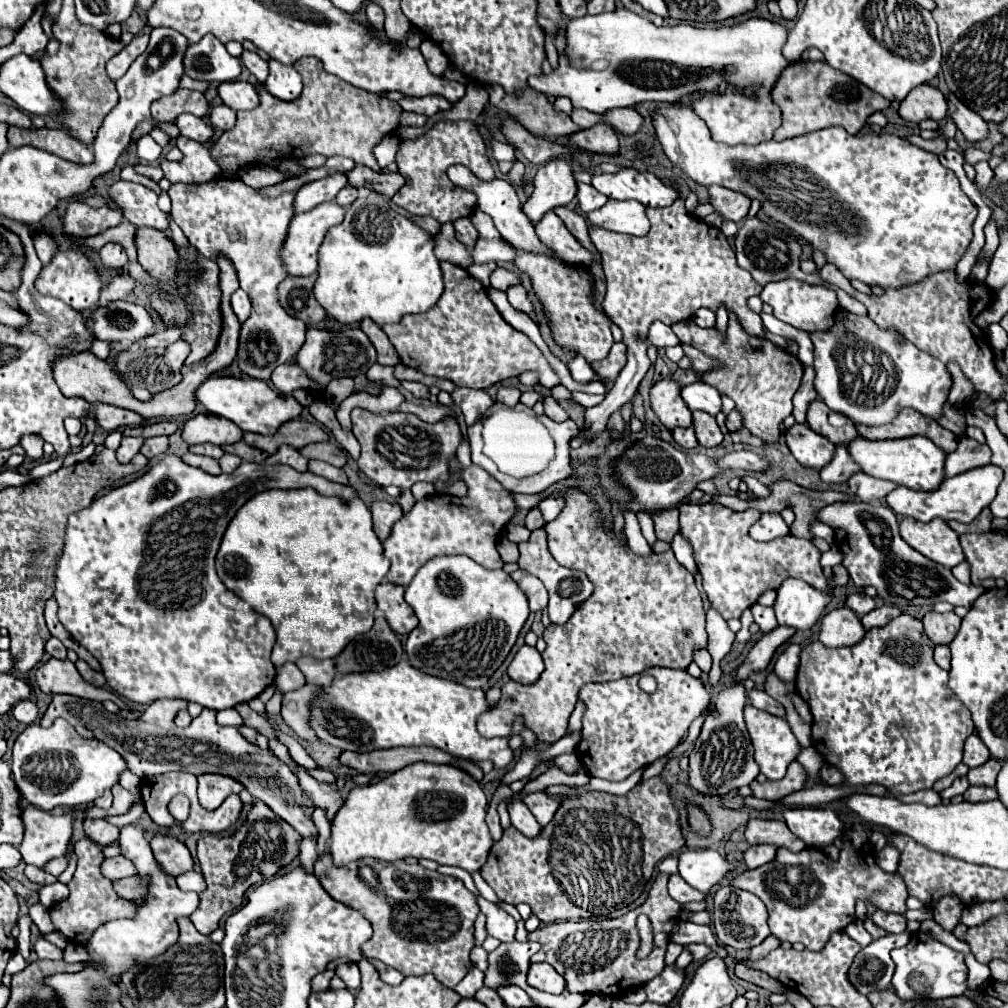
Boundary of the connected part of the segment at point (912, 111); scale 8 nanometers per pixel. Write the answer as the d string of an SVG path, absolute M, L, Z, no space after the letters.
M920 85L920 89L912 89L908 97L900 103L900 117L904 121L920 123L924 119L940 121L946 117L946 99L940 89L932 85Z

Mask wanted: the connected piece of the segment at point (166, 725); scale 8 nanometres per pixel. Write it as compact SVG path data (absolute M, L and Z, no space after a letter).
M54 695L40 725L48 727L58 717L66 719L74 727L84 725L94 733L96 739L116 749L124 757L124 761L128 761L128 771L138 777L154 777L168 771L184 769L186 773L192 773L196 777L204 773L218 773L242 781L242 785L256 801L270 805L270 809L274 809L280 819L290 823L300 833L300 837L318 837L318 829L312 821L314 803L304 791L300 795L298 777L284 761L280 761L270 749L260 749L258 745L246 741L236 727L220 727L214 719L212 709L204 709L190 727L176 727L174 715L182 709L182 705L186 705L182 699L160 699L152 703L142 713L142 717L122 719L114 713L108 713L102 703L72 695Z

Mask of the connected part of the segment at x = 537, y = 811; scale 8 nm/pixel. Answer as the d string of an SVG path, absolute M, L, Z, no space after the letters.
M530 793L530 795L524 795L522 801L528 805L528 809L532 811L532 815L536 817L536 821L544 827L550 823L550 819L554 817L556 809L560 807L558 799L554 799L552 795L548 793Z

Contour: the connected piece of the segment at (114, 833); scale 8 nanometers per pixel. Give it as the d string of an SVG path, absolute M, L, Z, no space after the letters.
M86 819L84 831L92 841L96 841L102 847L116 843L118 835L120 835L120 827L108 823L106 819Z

